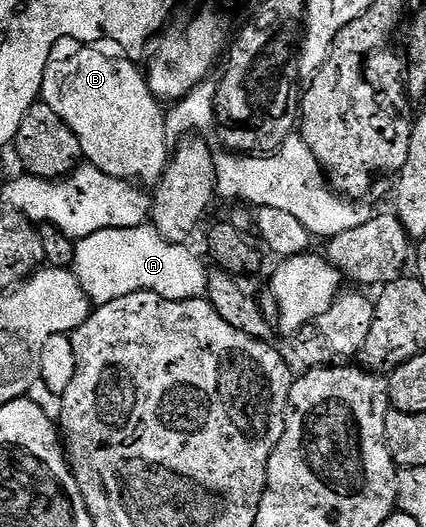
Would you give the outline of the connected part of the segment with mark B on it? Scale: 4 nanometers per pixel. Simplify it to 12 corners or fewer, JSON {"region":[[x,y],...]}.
{"region":[[60,41],[40,100],[112,177],[156,183],[166,110],[119,43]]}

